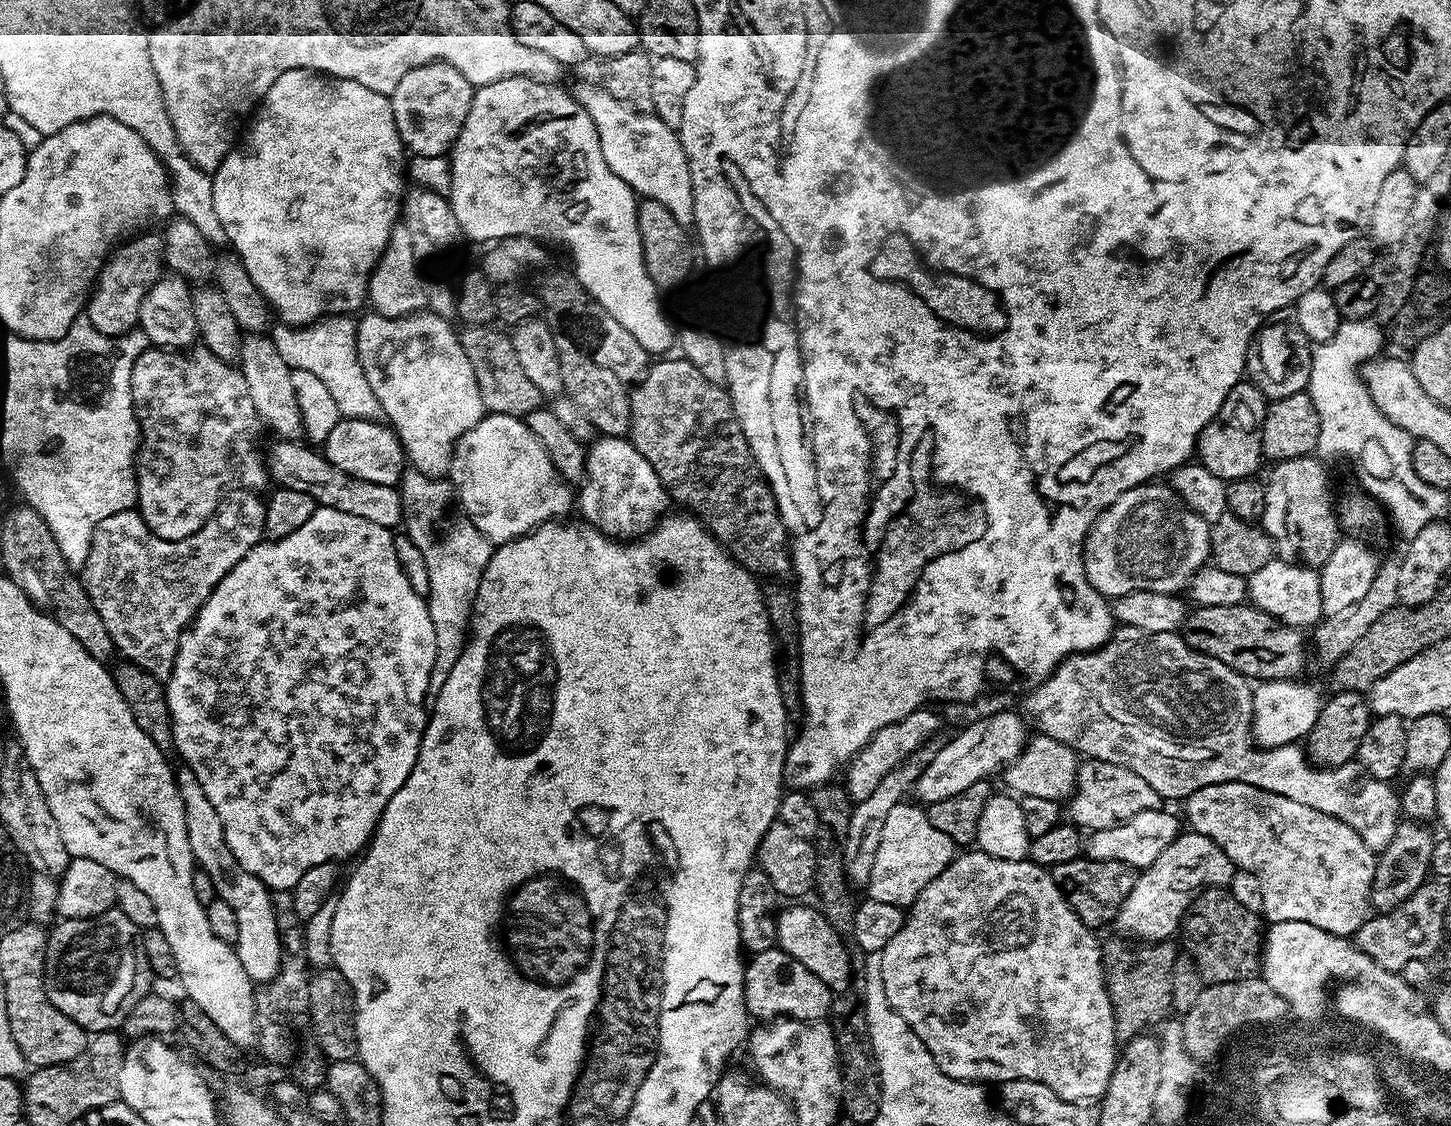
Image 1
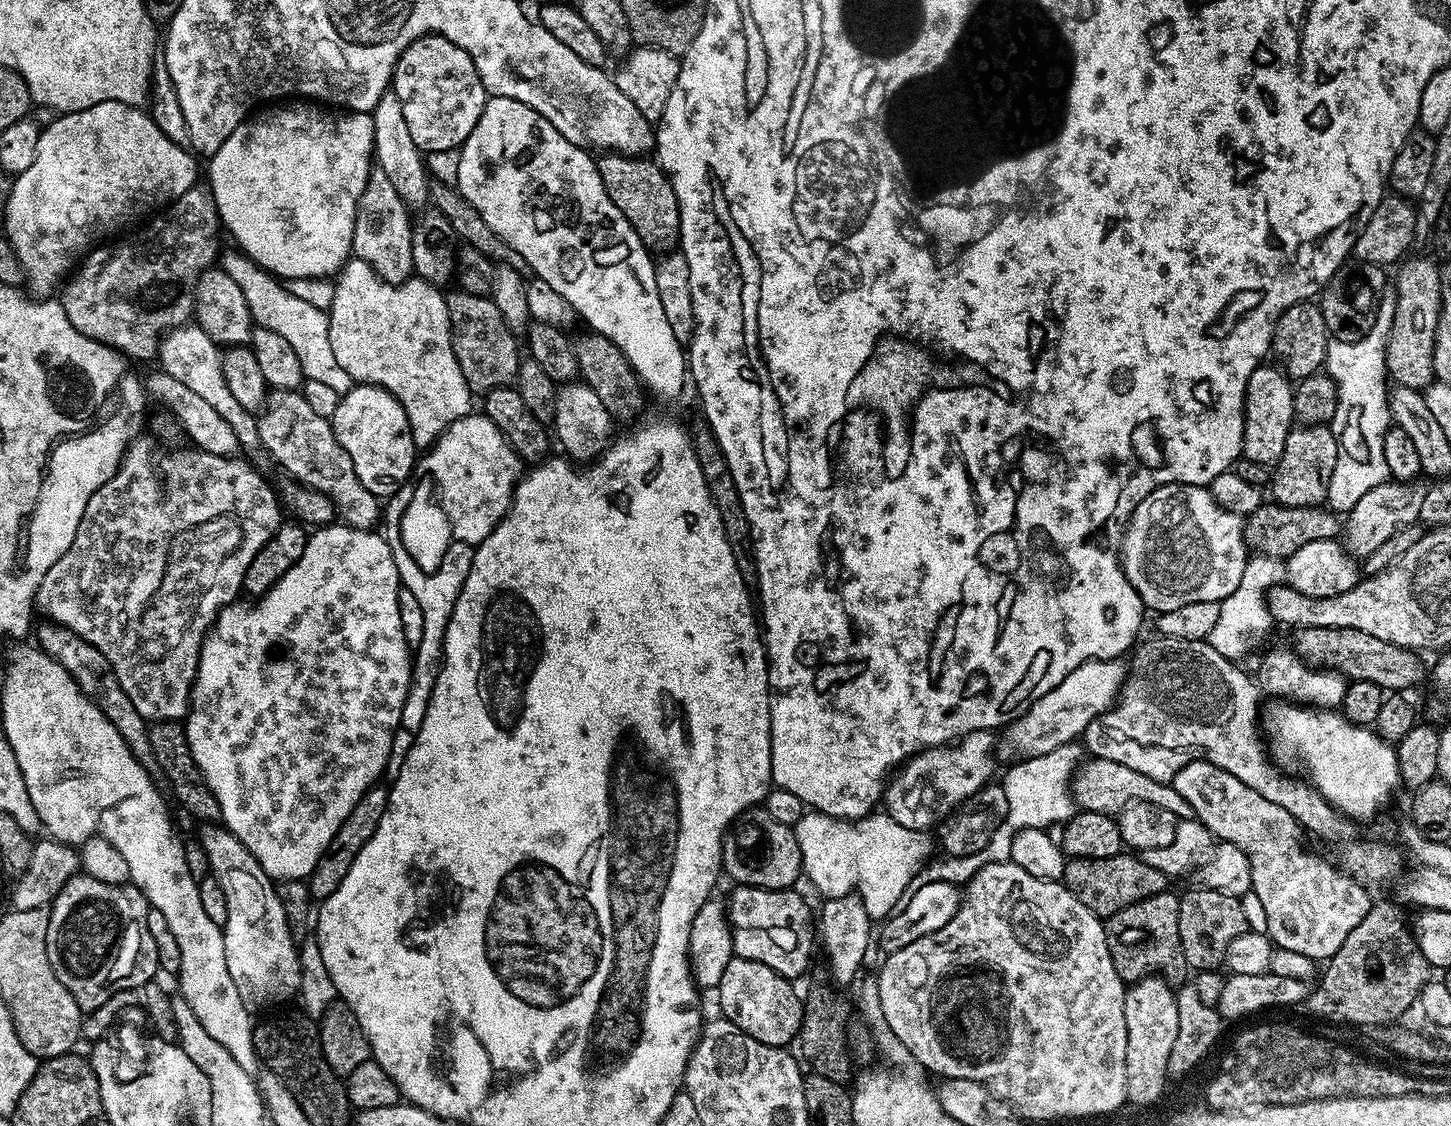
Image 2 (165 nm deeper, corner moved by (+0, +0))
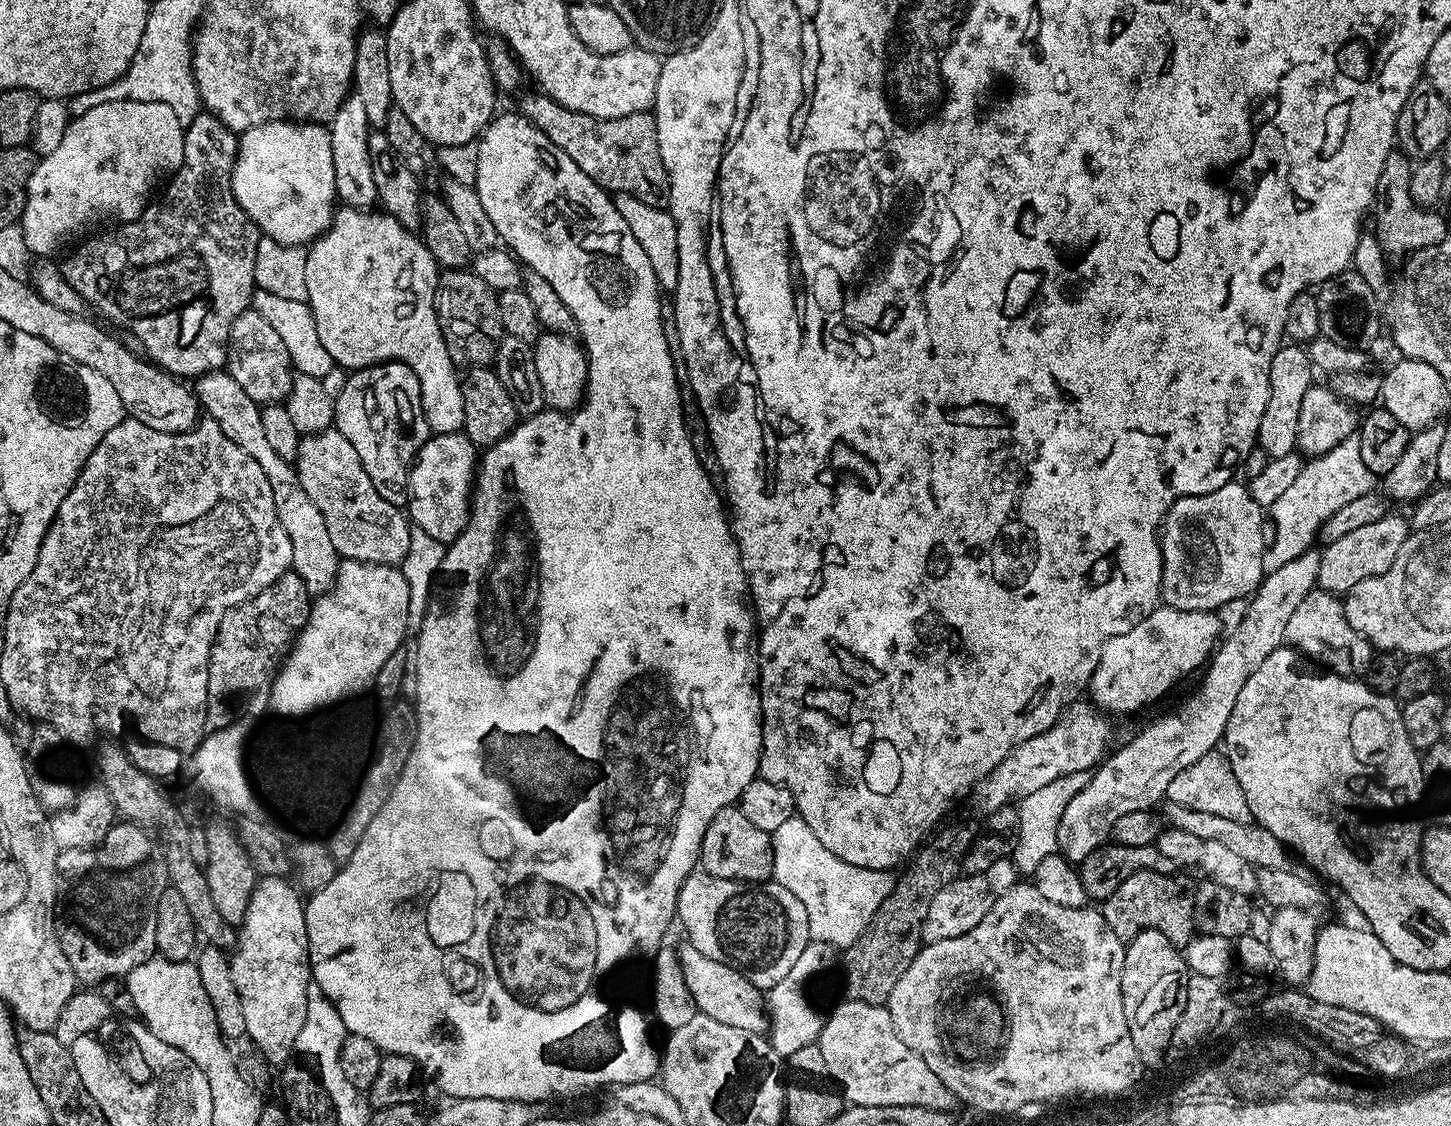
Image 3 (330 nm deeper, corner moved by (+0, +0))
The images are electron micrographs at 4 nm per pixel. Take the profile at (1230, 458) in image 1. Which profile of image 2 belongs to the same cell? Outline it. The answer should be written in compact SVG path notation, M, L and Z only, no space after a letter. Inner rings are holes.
M1261 363L1250 374L1244 395L1243 459L1274 466L1282 458L1282 450L1286 450L1286 438L1292 433L1295 420L1293 381L1283 368Z

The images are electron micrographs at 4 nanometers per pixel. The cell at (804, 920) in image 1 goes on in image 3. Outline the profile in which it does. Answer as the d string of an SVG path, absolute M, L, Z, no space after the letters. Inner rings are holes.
M694 870L682 882L682 890L676 903L678 924L684 927L687 943L693 946L706 958L714 958L714 962L722 962L738 974L750 978L754 986L761 990L773 988L794 967L794 962L802 955L802 950L810 942L806 906L790 894L782 885L775 882L762 884L745 884L738 880L714 878L703 870Z

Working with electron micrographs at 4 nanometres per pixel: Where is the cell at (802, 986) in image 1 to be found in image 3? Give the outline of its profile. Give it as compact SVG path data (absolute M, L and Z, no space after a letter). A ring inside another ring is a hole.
M684 942L678 948L682 978L686 978L686 990L694 998L699 1015L715 1018L726 1026L734 1026L737 1030L746 1030L764 1034L768 1031L768 1006L765 993L750 978L738 974L730 966L722 962L714 962L714 958L706 958L693 944Z

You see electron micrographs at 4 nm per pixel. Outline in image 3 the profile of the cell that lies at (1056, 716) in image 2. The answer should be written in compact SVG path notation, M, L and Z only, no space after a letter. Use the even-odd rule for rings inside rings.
M1157 606L1151 614L1142 618L1142 622L1138 622L1138 626L1134 626L1134 630L1126 630L1126 634L1118 634L1106 642L1102 650L1102 658L1092 675L1091 703L1105 713L1113 714L1112 712L1136 712L1139 708L1162 699L1179 680L1186 679L1191 672L1199 673L1209 663L1221 636L1220 617L1216 612Z

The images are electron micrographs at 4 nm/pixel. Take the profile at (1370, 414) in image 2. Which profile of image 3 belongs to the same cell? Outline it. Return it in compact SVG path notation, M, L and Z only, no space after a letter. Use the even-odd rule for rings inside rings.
M1359 435L1338 442L1338 446L1324 456L1309 459L1291 487L1279 495L1270 508L1270 543L1264 550L1265 573L1286 566L1286 562L1298 558L1298 554L1309 551L1315 545L1312 543L1317 543L1319 530L1330 514L1338 514L1342 506L1347 506L1354 498L1362 498L1362 494L1373 491L1377 484L1378 477L1366 470L1366 462L1362 462Z

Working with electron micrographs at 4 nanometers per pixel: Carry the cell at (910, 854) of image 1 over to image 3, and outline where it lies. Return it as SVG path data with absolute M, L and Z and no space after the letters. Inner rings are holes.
M792 814L782 826L771 833L774 850L775 883L782 885L802 906L806 906L808 934L813 941L830 944L833 949L845 950L864 931L874 918L875 911L892 892L894 876L888 870L870 870L842 862L806 826L799 815Z

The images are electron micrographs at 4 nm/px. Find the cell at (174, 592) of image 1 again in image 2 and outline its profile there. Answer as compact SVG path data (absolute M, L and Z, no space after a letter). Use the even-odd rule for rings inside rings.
M147 435L137 436L128 445L128 449L124 451L124 461L120 463L114 478L110 478L106 486L99 488L94 498L90 498L70 550L66 550L66 554L62 554L62 558L58 558L58 562L54 562L50 570L46 570L40 589L36 591L35 603L39 611L41 608L48 615L45 617L51 623L71 628L76 635L90 642L108 659L108 664L118 678L122 690L145 722L180 722L187 717L188 705L192 702L192 683L196 677L198 658L208 629L216 623L216 615L239 597L236 595L241 595L244 575L246 570L250 570L250 562L254 562L258 550L262 550L262 546L270 542L270 538L282 523L282 504L277 491L275 494L271 486L246 461L240 460L241 458L201 452L192 446L180 448L177 452L163 452L162 449L156 448L157 441L151 435Z

